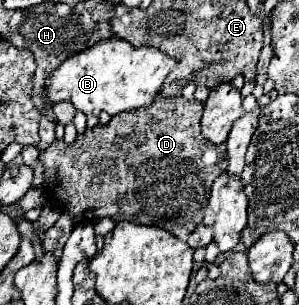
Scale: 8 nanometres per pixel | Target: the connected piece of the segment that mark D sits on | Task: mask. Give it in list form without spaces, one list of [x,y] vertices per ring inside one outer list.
[[[181,93],[173,95],[173,97],[165,97],[165,95],[157,95],[155,101],[145,107],[145,109],[137,109],[137,111],[127,111],[127,113],[119,113],[115,117],[111,117],[111,121],[107,125],[95,125],[93,129],[87,129],[83,135],[77,135],[77,141],[67,145],[63,139],[55,139],[55,143],[49,149],[43,149],[39,153],[39,163],[43,165],[43,193],[45,197],[51,201],[51,205],[55,205],[61,213],[67,213],[73,217],[73,223],[91,223],[95,225],[99,219],[109,217],[111,221],[131,221],[131,223],[141,223],[141,225],[155,225],[161,227],[173,235],[177,235],[179,239],[187,241],[189,233],[201,223],[203,219],[203,211],[211,193],[211,185],[215,181],[217,175],[221,175],[227,169],[227,145],[215,145],[215,143],[207,143],[207,139],[203,139],[201,135],[201,113],[203,113],[203,103],[199,103],[197,99],[185,99]]]

